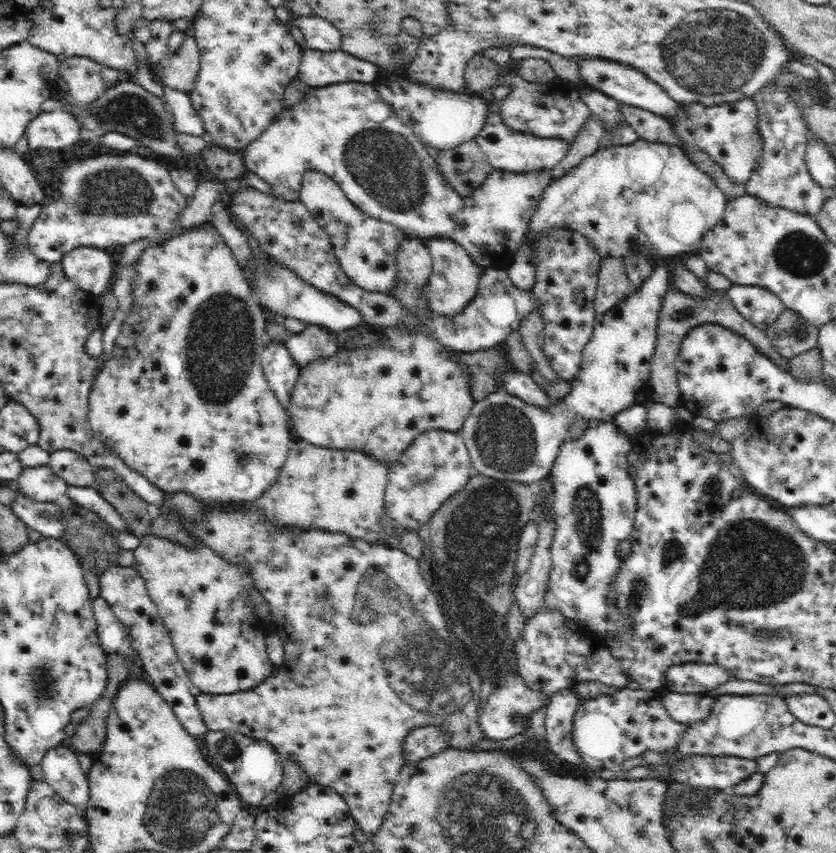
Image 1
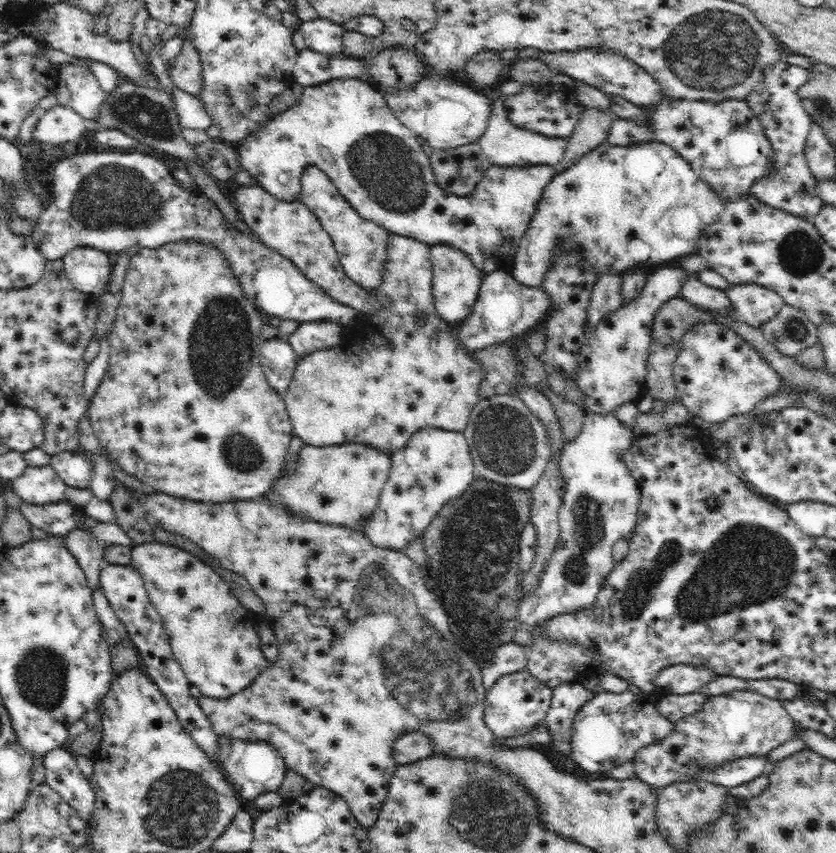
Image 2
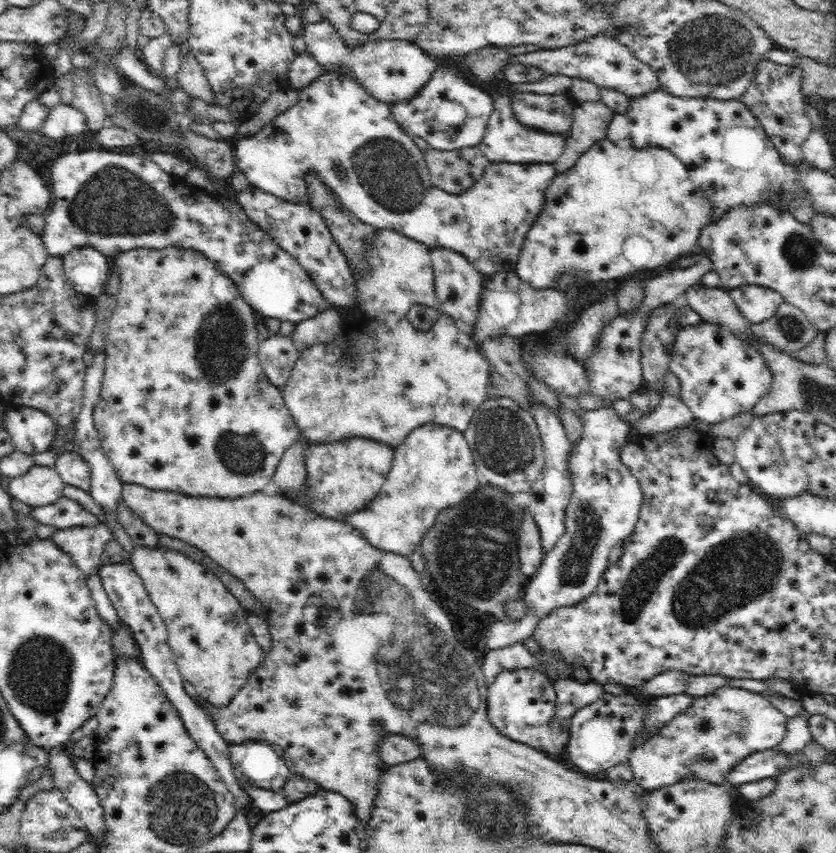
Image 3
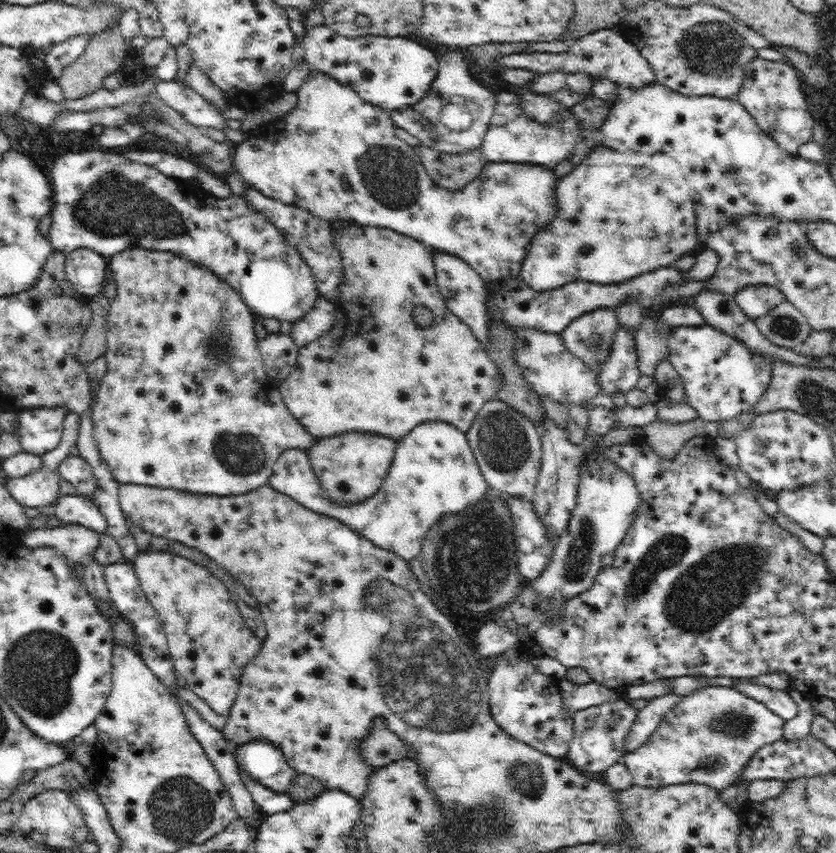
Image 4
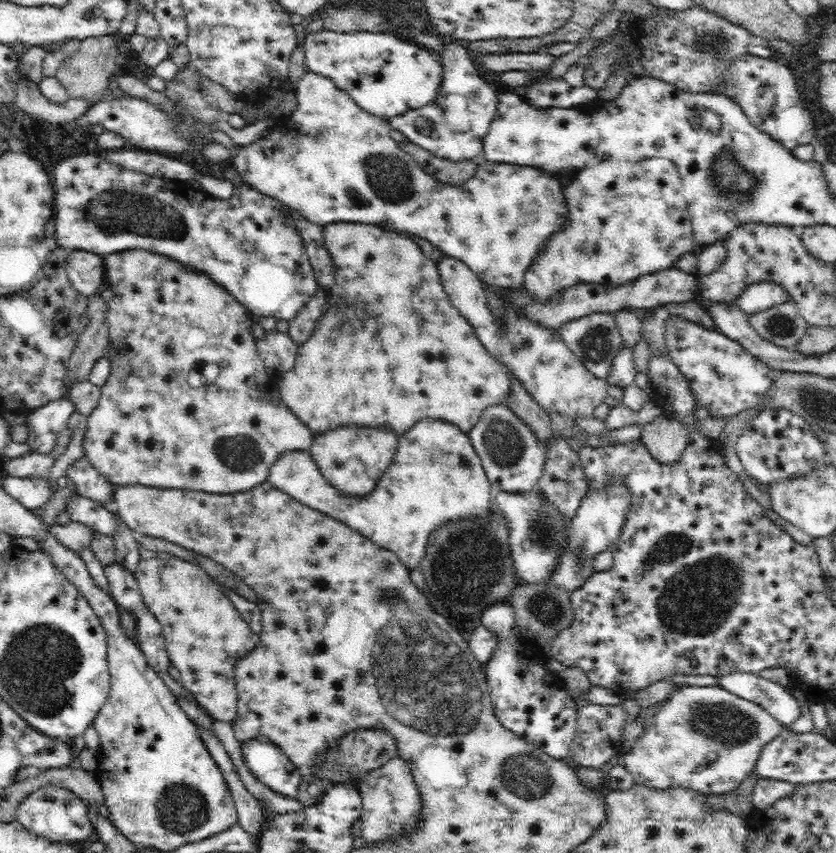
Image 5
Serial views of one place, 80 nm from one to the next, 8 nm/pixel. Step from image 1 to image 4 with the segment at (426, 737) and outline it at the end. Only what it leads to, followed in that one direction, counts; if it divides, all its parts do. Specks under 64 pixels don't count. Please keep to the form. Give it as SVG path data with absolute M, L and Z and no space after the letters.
M377 721L371 733L359 742L359 754L375 769L408 756L404 741L394 734L386 724Z

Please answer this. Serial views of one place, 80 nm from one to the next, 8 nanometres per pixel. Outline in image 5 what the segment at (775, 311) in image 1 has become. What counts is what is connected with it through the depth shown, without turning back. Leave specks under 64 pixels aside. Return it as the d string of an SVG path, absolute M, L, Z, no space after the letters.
M762 281L748 286L738 296L736 303L742 312L752 315L790 300L790 295L784 290L784 287L780 287L774 281Z

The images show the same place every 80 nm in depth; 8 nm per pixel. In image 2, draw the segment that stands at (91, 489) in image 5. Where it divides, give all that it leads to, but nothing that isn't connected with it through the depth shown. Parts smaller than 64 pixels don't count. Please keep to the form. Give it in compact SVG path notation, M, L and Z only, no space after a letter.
M65 451L52 455L49 466L54 468L67 486L82 489L90 487L94 462L84 453Z

